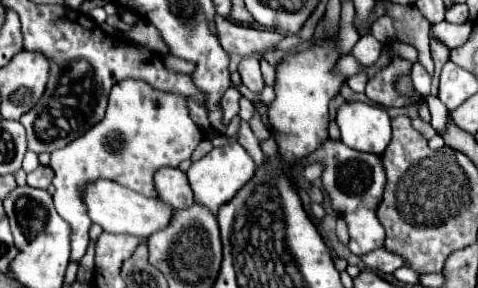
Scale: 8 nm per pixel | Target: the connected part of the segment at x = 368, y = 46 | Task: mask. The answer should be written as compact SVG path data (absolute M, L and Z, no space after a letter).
M364 36L358 40L352 52L362 64L374 64L380 56L380 48L382 44L374 36Z

